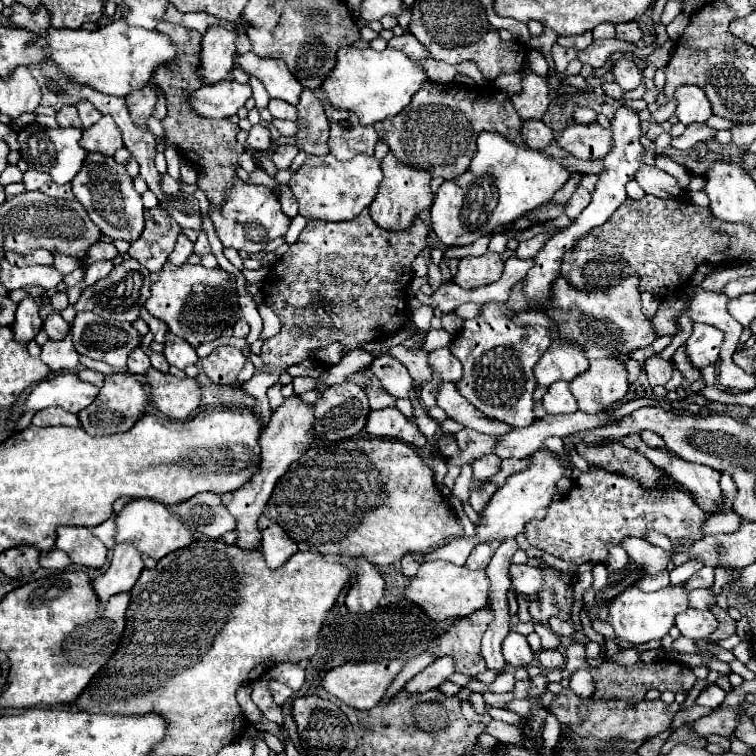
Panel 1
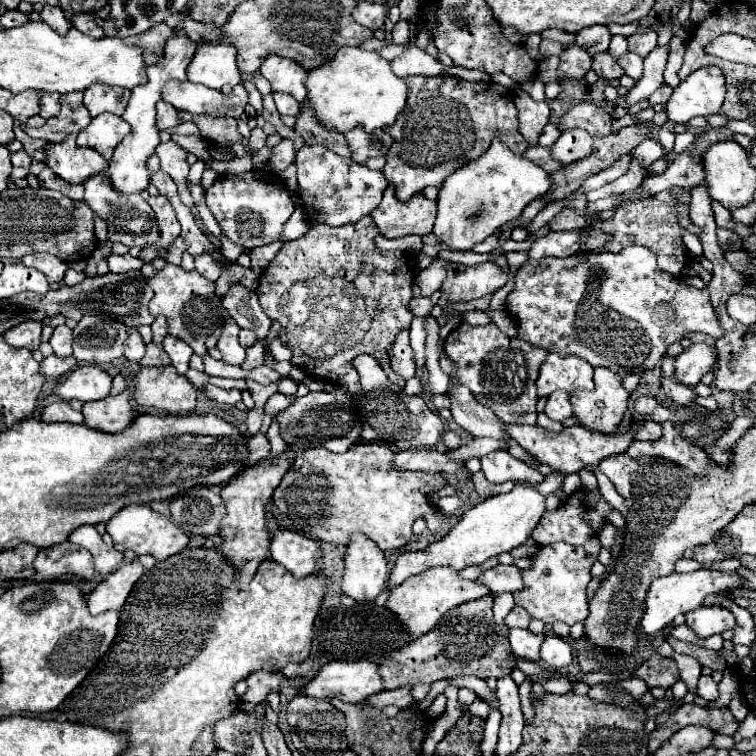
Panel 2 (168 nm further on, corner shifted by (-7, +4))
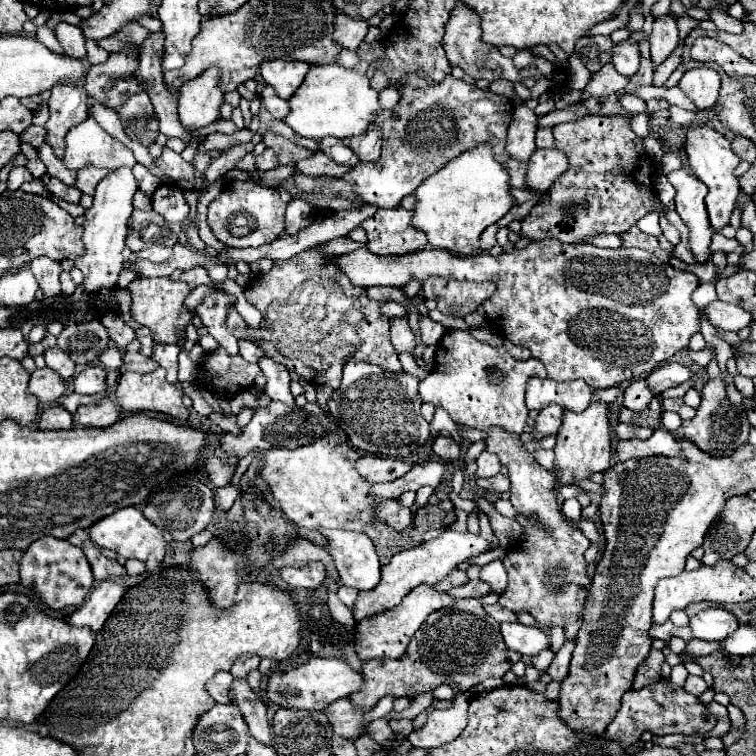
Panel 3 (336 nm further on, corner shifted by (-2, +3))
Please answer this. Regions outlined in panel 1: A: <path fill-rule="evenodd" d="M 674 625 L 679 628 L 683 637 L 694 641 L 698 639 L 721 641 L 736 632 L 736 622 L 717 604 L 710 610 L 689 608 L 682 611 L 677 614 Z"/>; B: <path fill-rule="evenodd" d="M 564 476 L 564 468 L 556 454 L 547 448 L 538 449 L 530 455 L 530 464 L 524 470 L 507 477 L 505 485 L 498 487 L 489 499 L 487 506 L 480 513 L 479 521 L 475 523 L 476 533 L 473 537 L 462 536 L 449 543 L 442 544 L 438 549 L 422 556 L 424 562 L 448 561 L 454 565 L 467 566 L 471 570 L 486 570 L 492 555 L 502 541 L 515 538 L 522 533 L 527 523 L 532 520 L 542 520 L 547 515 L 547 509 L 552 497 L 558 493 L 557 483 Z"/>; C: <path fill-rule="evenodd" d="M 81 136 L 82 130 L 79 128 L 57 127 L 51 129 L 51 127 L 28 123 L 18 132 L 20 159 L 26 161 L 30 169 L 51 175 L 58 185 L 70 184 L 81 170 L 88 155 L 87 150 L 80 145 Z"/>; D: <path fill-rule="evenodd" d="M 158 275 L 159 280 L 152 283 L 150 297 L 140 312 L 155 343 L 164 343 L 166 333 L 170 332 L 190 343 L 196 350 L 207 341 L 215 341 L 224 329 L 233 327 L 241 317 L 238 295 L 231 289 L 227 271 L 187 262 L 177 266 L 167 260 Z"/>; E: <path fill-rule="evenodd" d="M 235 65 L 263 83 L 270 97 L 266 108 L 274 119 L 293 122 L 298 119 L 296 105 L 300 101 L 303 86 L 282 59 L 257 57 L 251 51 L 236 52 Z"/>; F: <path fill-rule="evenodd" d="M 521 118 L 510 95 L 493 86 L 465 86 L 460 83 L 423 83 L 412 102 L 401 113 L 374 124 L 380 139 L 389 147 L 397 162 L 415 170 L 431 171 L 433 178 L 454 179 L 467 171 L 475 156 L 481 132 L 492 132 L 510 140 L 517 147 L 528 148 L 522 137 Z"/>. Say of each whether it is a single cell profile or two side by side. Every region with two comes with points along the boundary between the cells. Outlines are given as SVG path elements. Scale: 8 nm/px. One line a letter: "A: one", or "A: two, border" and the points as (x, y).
A: two, border (709, 610), (712, 612), (718, 625), (708, 638)
B: two, border (500, 542), (498, 540), (480, 542), (469, 553), (465, 561), (466, 565)
C: one
D: two, border (145, 306), (151, 314), (166, 324), (168, 331)
E: two, border (270, 98), (279, 98), (295, 106)
F: one

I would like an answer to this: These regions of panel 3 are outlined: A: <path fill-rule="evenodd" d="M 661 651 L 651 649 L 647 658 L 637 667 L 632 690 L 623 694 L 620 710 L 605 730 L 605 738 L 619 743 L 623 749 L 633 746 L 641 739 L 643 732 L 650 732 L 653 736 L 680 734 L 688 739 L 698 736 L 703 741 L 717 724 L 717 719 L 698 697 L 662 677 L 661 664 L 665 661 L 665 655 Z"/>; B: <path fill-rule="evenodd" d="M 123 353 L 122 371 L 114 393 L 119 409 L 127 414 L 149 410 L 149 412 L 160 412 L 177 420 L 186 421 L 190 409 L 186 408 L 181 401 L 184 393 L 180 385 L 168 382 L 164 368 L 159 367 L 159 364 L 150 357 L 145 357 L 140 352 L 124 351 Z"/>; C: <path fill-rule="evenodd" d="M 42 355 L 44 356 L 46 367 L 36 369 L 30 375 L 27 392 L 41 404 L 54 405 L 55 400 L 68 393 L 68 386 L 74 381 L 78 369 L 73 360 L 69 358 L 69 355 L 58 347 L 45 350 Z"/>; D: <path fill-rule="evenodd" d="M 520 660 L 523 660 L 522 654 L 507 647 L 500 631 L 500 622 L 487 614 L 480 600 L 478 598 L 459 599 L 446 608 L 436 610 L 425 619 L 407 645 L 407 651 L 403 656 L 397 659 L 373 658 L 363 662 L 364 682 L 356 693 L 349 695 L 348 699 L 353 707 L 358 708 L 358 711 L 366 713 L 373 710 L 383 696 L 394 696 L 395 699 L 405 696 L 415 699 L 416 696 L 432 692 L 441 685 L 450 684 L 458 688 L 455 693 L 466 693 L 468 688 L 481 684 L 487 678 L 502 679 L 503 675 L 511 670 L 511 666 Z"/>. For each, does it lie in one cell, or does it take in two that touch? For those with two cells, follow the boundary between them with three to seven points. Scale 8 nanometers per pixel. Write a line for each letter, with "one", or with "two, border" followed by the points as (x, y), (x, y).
A: two, border (662, 679), (639, 689), (632, 689)
B: two, border (158, 367), (147, 372), (122, 370)
C: two, border (45, 367), (49, 367), (67, 386)
D: one

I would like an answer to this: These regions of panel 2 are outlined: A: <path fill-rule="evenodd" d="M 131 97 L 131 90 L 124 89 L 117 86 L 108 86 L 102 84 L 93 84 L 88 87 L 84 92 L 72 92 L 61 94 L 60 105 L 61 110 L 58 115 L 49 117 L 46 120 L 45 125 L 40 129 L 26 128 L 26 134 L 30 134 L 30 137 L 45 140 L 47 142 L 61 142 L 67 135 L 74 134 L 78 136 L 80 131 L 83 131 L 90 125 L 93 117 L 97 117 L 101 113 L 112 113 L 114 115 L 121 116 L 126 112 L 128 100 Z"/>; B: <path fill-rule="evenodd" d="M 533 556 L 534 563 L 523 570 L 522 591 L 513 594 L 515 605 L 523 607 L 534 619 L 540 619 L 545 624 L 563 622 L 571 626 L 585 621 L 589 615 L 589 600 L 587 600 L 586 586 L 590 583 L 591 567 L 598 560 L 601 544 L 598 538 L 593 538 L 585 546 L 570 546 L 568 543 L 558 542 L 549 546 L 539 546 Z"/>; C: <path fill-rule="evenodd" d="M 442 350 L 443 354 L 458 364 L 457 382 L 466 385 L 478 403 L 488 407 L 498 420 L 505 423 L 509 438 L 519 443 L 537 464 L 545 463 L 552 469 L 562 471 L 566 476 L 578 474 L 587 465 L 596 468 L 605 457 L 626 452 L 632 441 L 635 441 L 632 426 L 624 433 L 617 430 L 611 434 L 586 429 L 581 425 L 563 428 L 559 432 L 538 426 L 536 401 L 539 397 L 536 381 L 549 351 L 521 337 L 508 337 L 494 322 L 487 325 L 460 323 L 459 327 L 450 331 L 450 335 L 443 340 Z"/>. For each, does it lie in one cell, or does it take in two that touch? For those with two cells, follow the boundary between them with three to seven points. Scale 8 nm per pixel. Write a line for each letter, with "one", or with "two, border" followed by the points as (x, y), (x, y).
A: two, border (83, 92), (82, 104), (92, 117)
B: one
C: two, border (505, 424), (509, 422), (536, 425)

